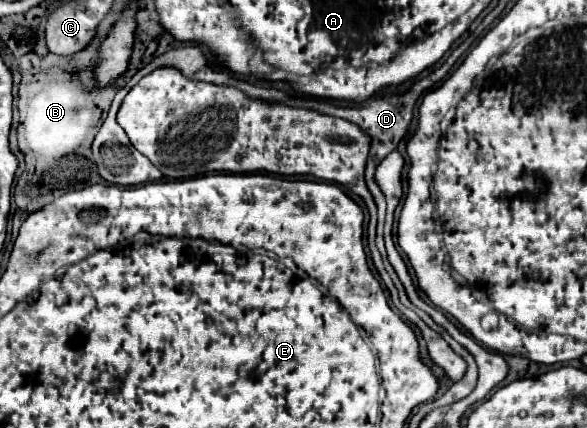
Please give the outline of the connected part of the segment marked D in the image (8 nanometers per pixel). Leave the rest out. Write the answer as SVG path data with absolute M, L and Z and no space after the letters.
M463 45L463 47L457 47L449 57L447 57L447 61L437 69L437 71L433 71L431 75L427 75L425 79L421 79L419 83L415 83L405 95L401 95L401 97L389 97L389 99L373 99L373 101L369 101L369 103L365 103L365 105L361 105L361 107L339 107L339 105L333 105L333 103L327 103L327 101L323 101L323 99L317 99L317 101L313 101L313 99L309 99L309 103L305 105L307 109L313 109L313 111L321 111L323 115L333 115L333 117L341 117L341 119L347 119L347 121L351 121L351 123L355 123L355 125L359 125L365 133L369 133L369 137L371 137L371 151L369 151L369 161L367 161L367 169L365 169L365 183L367 183L367 187L369 187L369 191L371 191L371 195L373 195L373 199L375 199L375 203L377 203L377 207L379 207L379 219L383 219L385 217L385 197L383 197L383 193L379 191L379 187L375 185L375 181L373 181L373 171L375 171L375 157L377 157L377 161L381 161L381 159L385 159L395 147L397 147L397 143L405 137L405 133L407 133L407 127L409 127L409 123L411 123L411 119L413 119L413 107L415 107L415 103L417 103L417 99L429 89L429 87L433 87L437 81L441 81L447 73L449 73L449 69L455 65L455 61L463 55L463 51L465 51L467 47Z

